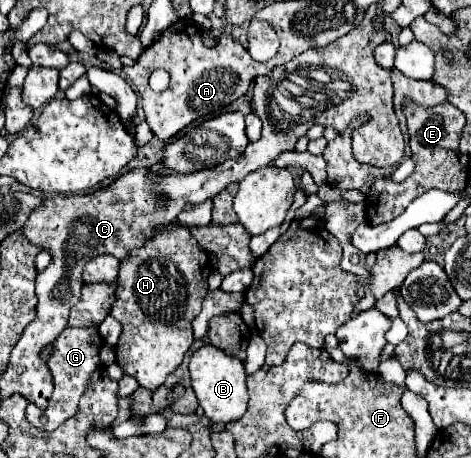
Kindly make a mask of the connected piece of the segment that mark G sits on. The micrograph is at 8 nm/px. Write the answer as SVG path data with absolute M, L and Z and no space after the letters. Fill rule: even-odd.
M65 328L63 330L63 336L55 340L55 352L49 356L49 370L55 380L55 392L45 410L41 410L35 404L28 404L26 417L31 425L39 430L55 430L59 424L63 424L67 418L71 418L77 412L77 400L81 398L81 392L85 390L87 378L99 366L101 346L103 342L99 338L97 328Z

